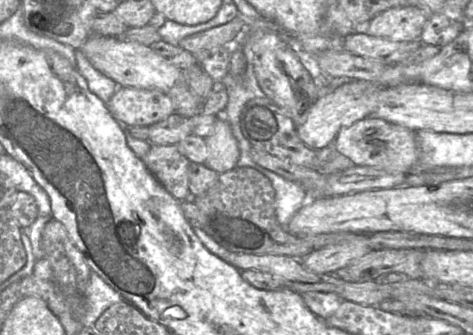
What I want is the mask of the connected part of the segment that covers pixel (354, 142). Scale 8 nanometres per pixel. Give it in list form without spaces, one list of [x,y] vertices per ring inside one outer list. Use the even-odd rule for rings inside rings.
[[[373,116],[342,128],[335,141],[337,151],[357,166],[370,166],[390,173],[407,173],[418,161],[416,133],[403,126]]]

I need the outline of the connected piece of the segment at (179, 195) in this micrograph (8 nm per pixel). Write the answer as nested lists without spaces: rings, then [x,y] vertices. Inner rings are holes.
[[[152,145],[141,159],[173,198],[179,201],[191,199],[189,191],[191,161],[179,152],[176,145]]]

